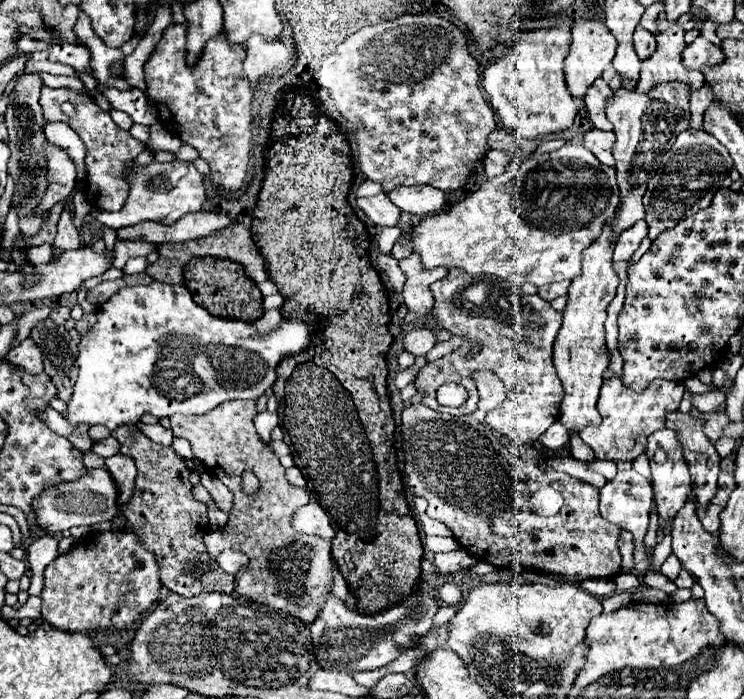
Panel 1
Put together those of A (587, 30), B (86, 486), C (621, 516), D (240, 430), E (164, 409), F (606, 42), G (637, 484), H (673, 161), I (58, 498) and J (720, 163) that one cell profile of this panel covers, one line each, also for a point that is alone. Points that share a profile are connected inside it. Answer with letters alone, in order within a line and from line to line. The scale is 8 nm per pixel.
A F
B I
C G
D
E
H J

